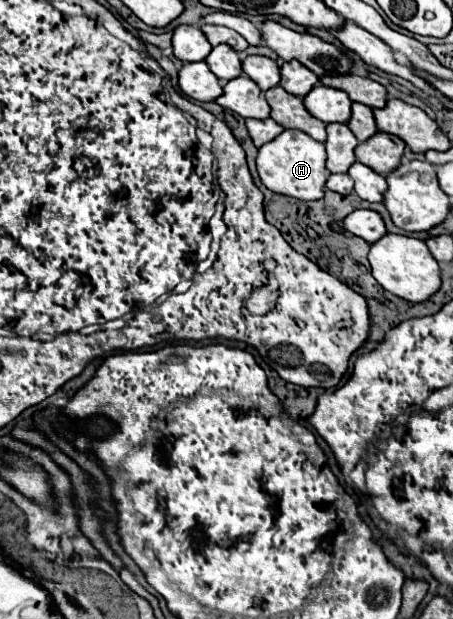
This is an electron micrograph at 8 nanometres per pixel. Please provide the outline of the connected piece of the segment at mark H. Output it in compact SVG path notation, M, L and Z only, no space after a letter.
M284 130L278 138L264 144L258 150L258 174L262 184L276 192L298 200L320 200L324 198L326 190L326 154L324 144L316 142L304 132L298 130Z

